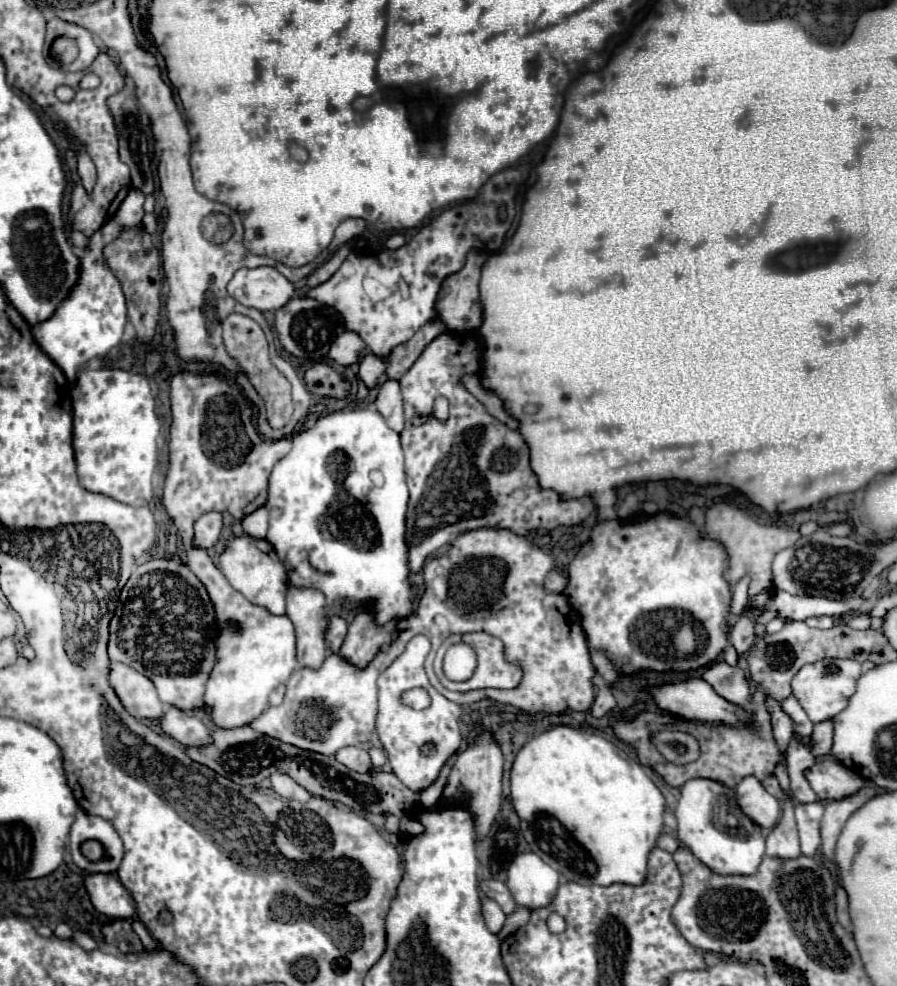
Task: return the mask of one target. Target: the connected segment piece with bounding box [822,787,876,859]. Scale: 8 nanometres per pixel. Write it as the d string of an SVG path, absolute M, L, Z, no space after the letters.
M862 787L854 795L848 795L838 801L830 801L826 805L826 811L822 817L822 853L826 859L834 857L836 839L838 839L844 823L848 821L848 817L874 795L876 795L874 787Z

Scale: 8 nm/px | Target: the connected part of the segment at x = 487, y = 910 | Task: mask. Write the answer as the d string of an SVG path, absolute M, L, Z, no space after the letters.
M484 899L484 901L482 901L482 915L484 915L486 925L488 925L488 929L490 929L492 933L498 933L498 931L504 927L504 923L506 923L504 911L502 911L502 909L498 907L498 903L492 901L492 899Z

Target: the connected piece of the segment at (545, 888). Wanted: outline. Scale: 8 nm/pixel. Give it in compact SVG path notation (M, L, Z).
M534 853L518 855L508 869L508 889L528 909L548 907L558 889L558 873Z

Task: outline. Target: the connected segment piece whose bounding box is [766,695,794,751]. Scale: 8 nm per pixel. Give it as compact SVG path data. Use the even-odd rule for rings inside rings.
M766 695L766 709L768 709L770 717L772 717L772 733L774 733L774 739L776 739L778 747L780 747L782 751L786 751L788 741L790 741L790 737L792 737L792 733L794 733L792 719L782 711L780 701L770 699L768 695Z

